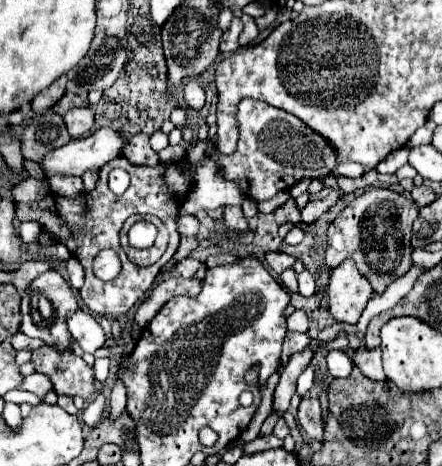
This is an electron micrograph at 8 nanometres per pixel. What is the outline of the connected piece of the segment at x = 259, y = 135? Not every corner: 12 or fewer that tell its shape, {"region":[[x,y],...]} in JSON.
{"region":[[241,99],[237,149],[217,159],[251,199],[331,175],[325,139]]}

